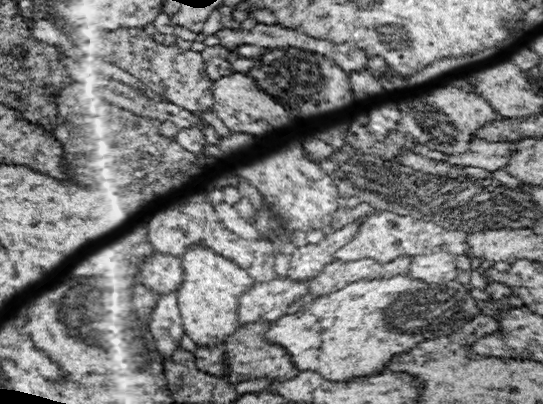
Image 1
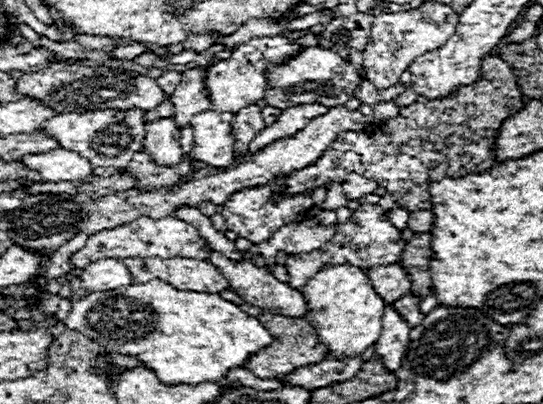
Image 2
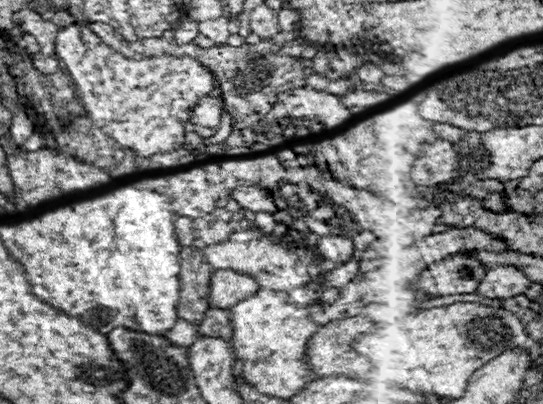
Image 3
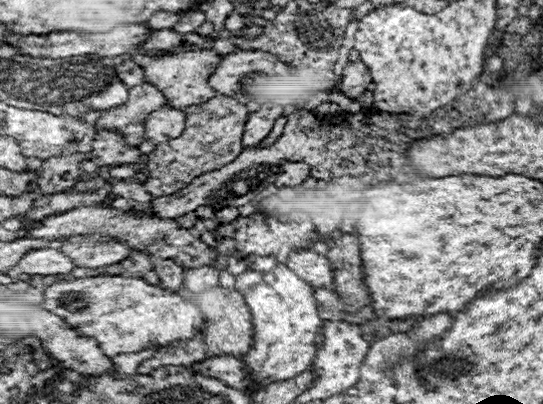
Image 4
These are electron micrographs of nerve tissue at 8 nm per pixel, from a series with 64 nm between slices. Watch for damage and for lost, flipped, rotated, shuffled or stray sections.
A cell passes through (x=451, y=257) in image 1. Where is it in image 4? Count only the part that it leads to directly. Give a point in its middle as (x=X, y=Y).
(x=39, y=263)

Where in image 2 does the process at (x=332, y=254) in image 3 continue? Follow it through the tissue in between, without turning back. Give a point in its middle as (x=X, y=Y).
(x=254, y=215)

